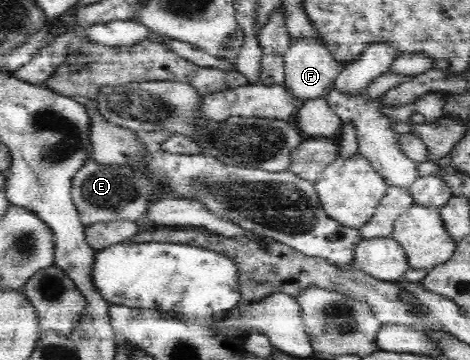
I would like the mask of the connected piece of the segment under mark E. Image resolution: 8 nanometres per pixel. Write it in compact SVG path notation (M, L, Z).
M152 147L135 167L87 161L71 181L71 196L85 227L98 222L130 220L147 213L147 205L161 190L193 198L222 219L284 243L308 256L325 258L335 267L355 265L355 247L363 240L360 229L344 227L324 212L315 182L299 178L291 170L265 171L232 166L211 155L178 155Z

